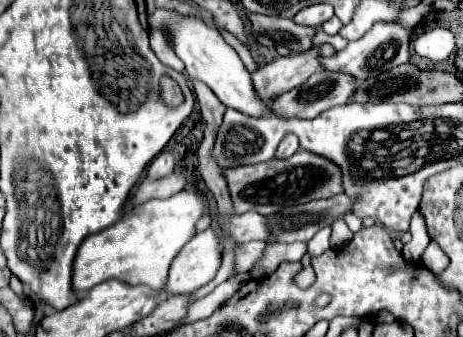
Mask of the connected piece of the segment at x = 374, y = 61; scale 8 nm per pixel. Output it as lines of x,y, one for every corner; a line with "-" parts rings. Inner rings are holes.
377,21
361,39
347,43
347,47
343,51
337,51
335,57
321,59
321,67
329,71
345,71
365,81
369,75
379,75
381,71
389,71
397,65
407,63
411,51
411,37
413,37
413,27
405,27
395,21

